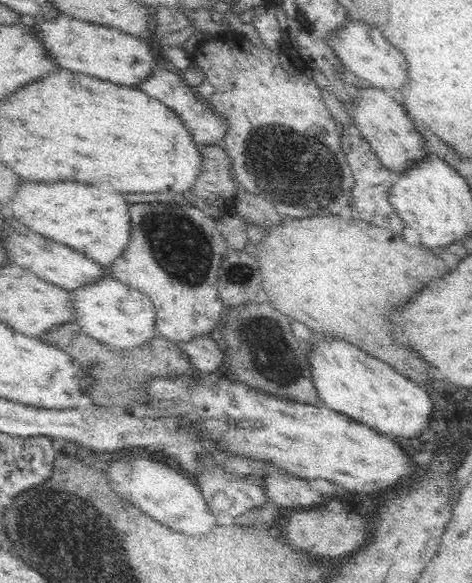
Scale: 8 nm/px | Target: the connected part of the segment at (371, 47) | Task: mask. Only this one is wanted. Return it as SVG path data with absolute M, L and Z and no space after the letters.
M349 19L345 27L333 30L327 44L333 48L333 54L339 58L346 71L354 73L364 84L387 92L395 101L405 101L401 96L401 89L407 85L409 64L399 49L393 48L393 45L383 39L381 31L377 31L367 23L361 21L355 23Z

